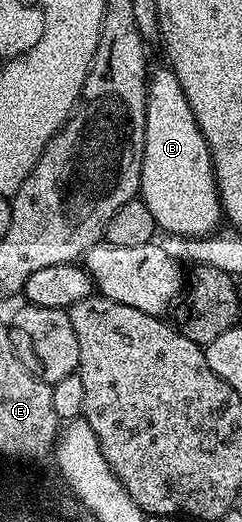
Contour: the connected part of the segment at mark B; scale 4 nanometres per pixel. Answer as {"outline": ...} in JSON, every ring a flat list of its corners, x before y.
{"outline":[[162,68,148,75,145,92,145,147,141,161,141,188,139,197,155,216,158,227,169,234,178,234,181,240,200,240,212,235,223,222,221,196,217,193,217,177,213,174,213,157,207,140,183,96,183,88,173,71]]}

